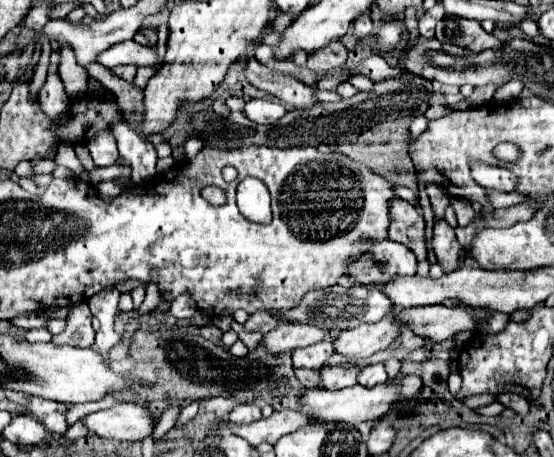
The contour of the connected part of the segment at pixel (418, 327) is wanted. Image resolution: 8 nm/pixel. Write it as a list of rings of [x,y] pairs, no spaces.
[[[428,305],[428,307],[410,307],[396,313],[398,321],[412,329],[414,335],[446,341],[454,337],[456,331],[476,331],[476,321],[466,311],[466,307],[444,307],[444,305]]]

